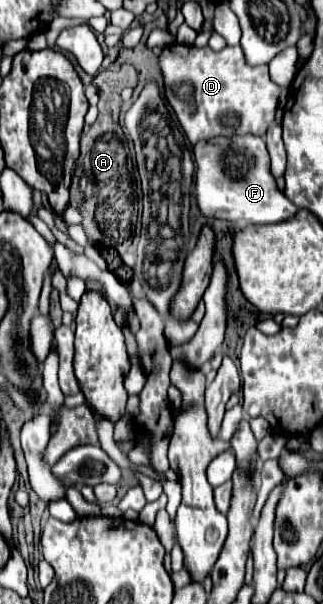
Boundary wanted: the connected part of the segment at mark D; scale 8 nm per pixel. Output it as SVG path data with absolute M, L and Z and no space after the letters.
M165 46L161 52L165 96L175 110L191 144L215 136L265 136L279 104L281 88L271 80L269 66L249 66L241 46L227 46L221 52L209 46Z

